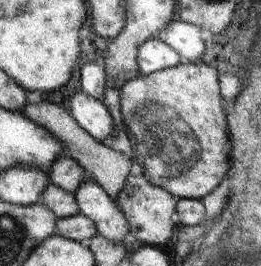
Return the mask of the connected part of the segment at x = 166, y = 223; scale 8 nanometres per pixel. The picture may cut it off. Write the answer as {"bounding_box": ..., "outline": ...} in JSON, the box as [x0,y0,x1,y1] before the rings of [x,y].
{"bounding_box":[114,173,177,243],"outline":[[[143,173],[140,175],[129,174],[114,202],[119,207],[119,211],[126,215],[129,231],[135,235],[137,242],[167,243],[173,237],[177,227],[173,221],[176,198],[159,185],[153,185]]]}

